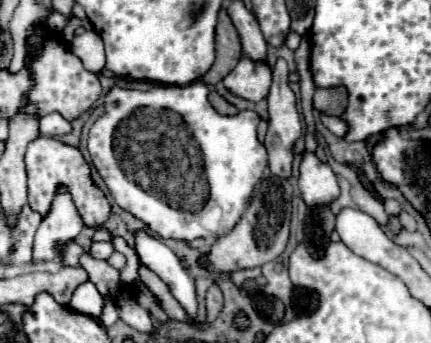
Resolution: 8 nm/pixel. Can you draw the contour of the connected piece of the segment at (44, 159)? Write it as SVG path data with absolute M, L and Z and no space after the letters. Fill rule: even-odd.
M38 137L28 145L24 161L26 161L26 173L28 173L28 205L40 217L48 215L48 207L52 207L52 199L56 197L58 187L64 185L64 187L68 187L68 193L72 195L72 201L76 203L76 209L80 211L82 223L86 227L98 229L108 221L110 203L108 203L104 191L100 187L96 187L96 183L92 181L90 163L84 159L84 155L78 147L66 145L52 137Z

